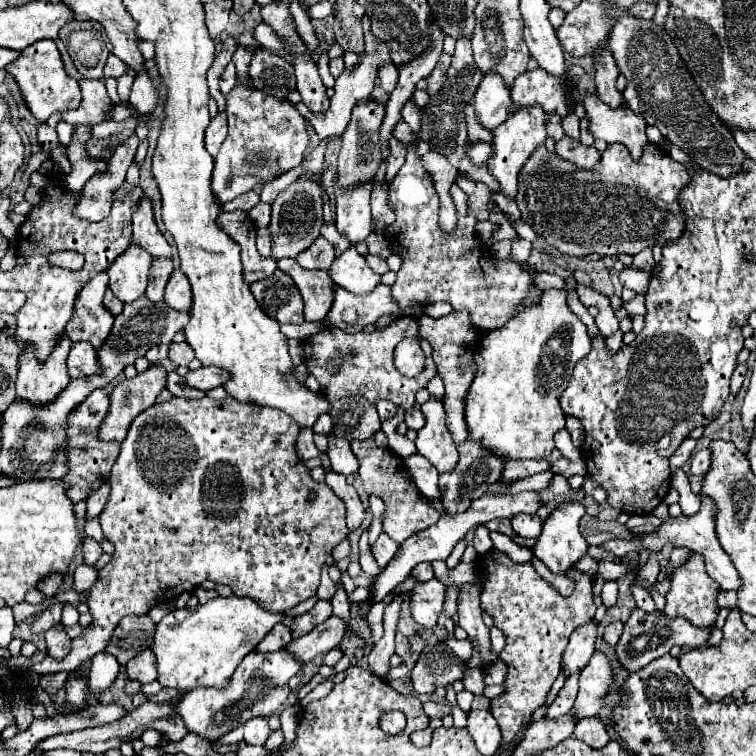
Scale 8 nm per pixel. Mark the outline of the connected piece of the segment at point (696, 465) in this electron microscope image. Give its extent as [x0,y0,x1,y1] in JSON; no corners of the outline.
[692,449,710,475]

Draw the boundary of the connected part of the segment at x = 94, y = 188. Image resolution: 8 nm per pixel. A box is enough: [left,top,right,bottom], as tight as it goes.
[72,135,140,221]

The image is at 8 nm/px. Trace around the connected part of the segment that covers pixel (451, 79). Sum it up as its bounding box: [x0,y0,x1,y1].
[418,39,482,173]

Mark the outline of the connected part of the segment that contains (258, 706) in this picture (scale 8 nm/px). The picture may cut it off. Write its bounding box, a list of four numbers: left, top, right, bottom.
[174,649,300,741]

